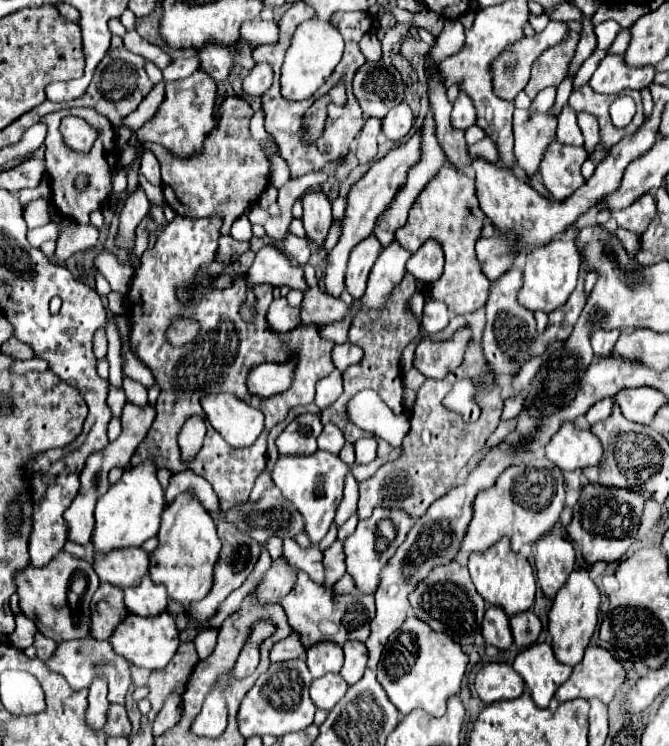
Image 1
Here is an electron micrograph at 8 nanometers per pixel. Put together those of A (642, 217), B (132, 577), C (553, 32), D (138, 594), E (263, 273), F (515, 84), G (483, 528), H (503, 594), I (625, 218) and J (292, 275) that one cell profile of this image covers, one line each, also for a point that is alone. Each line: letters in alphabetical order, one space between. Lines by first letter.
A I
B
C F
D
E J
G
H

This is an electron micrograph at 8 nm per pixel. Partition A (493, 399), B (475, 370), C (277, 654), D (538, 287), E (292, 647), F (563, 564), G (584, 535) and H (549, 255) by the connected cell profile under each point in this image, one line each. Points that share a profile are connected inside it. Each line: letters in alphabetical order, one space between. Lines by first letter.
A B
C E
D H
F
G

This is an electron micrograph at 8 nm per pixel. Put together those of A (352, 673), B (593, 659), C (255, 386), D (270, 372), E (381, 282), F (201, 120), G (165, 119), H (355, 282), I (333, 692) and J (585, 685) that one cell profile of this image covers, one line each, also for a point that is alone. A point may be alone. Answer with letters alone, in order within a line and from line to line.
A
B J
C D
E
F G
H
I

